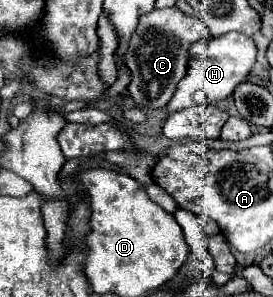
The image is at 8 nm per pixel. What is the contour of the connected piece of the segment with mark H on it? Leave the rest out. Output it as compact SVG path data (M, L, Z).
M229 31L225 35L207 37L207 39L193 43L193 47L189 47L189 55L191 55L191 59L187 63L187 75L179 81L179 87L167 105L169 113L181 111L181 109L187 109L193 105L205 105L205 103L213 105L217 101L231 97L235 87L239 83L243 83L247 79L249 71L253 69L253 63L257 57L257 47L251 37L237 33L237 31Z

